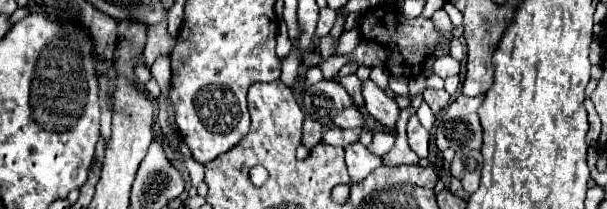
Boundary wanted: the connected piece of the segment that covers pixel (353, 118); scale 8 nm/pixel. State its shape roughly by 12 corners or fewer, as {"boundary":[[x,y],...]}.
{"boundary":[[344,109],[334,117],[342,129],[364,127],[366,121],[358,109]]}

